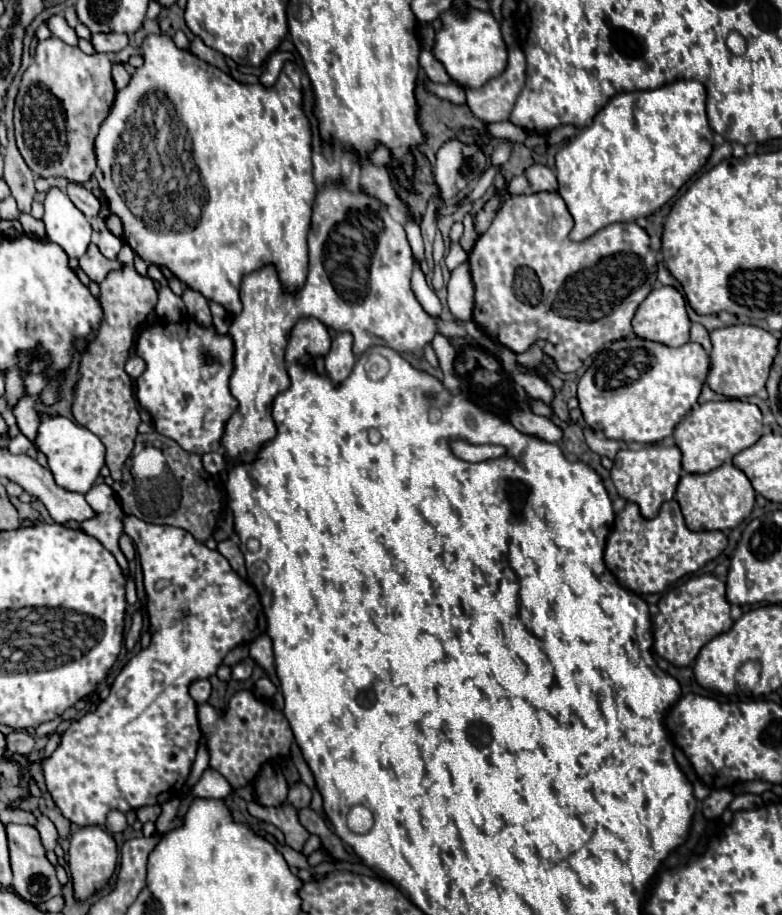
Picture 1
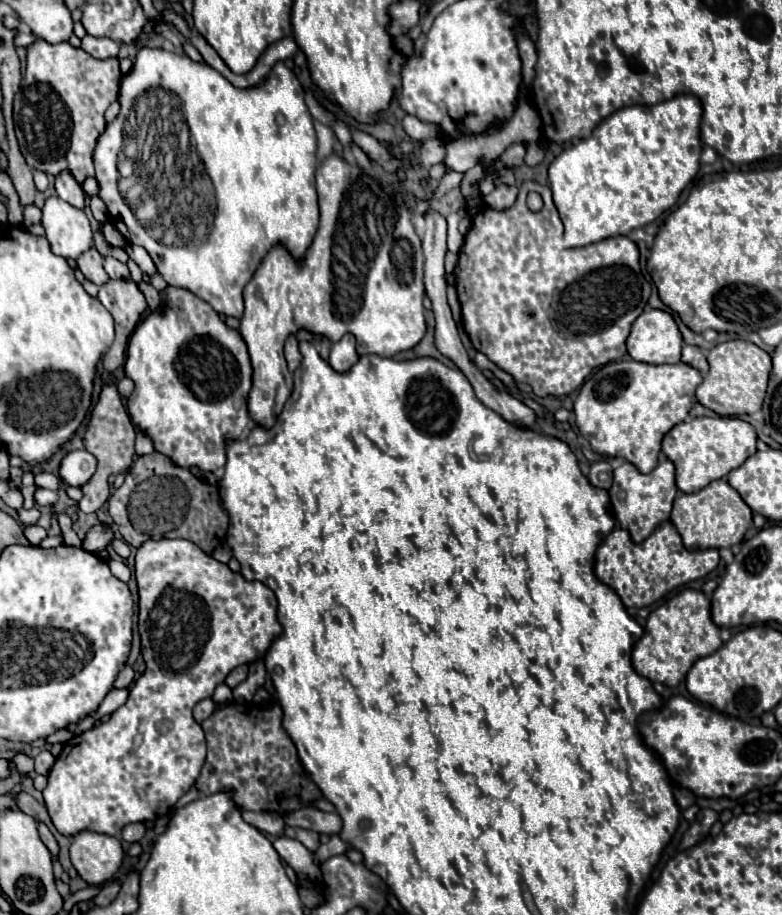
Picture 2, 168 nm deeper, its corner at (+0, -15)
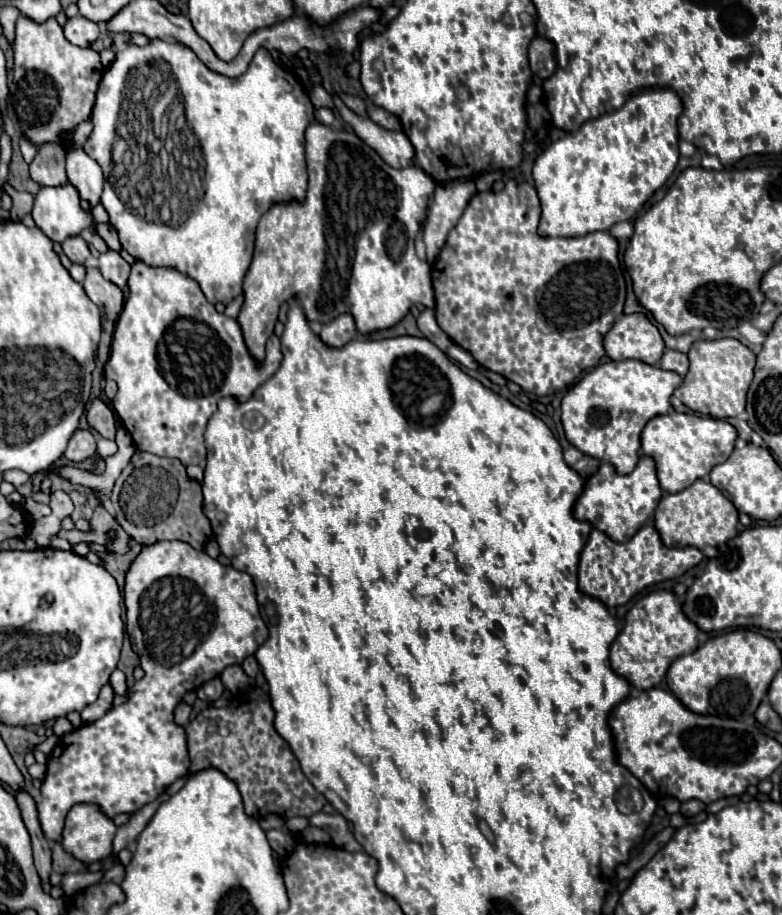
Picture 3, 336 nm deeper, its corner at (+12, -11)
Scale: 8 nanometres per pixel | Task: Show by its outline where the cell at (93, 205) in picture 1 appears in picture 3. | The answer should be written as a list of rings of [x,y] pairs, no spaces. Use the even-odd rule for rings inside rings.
[[[57,143],[41,145],[33,163],[29,165],[31,179],[41,187],[63,187],[63,183],[67,183],[65,155],[65,149]]]

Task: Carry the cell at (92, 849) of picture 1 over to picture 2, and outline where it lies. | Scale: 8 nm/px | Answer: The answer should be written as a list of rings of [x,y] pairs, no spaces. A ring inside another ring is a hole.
[[[85,829],[71,839],[71,863],[87,883],[105,883],[123,863],[121,841],[117,837]]]

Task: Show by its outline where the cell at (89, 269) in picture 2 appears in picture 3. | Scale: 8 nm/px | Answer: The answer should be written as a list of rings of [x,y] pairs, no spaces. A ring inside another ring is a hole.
[[[77,235],[77,237],[71,237],[63,243],[63,253],[77,265],[85,265],[85,261],[91,257],[89,253],[89,247],[87,243]]]

